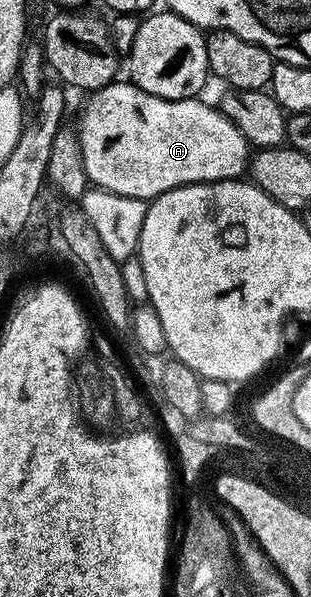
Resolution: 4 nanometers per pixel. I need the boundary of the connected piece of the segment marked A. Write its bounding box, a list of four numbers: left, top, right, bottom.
[80,80,250,199]

